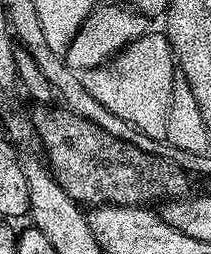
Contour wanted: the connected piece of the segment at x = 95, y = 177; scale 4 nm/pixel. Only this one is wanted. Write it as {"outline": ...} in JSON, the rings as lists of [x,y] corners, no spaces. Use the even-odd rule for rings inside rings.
{"outline":[[[42,111],[33,116],[32,123],[36,128],[36,139],[46,150],[44,159],[50,172],[56,177],[60,189],[79,205],[90,209],[145,207],[171,199],[184,199],[191,194],[191,176],[173,158],[153,155],[129,143],[129,138],[112,137],[112,133],[71,111]]]}

